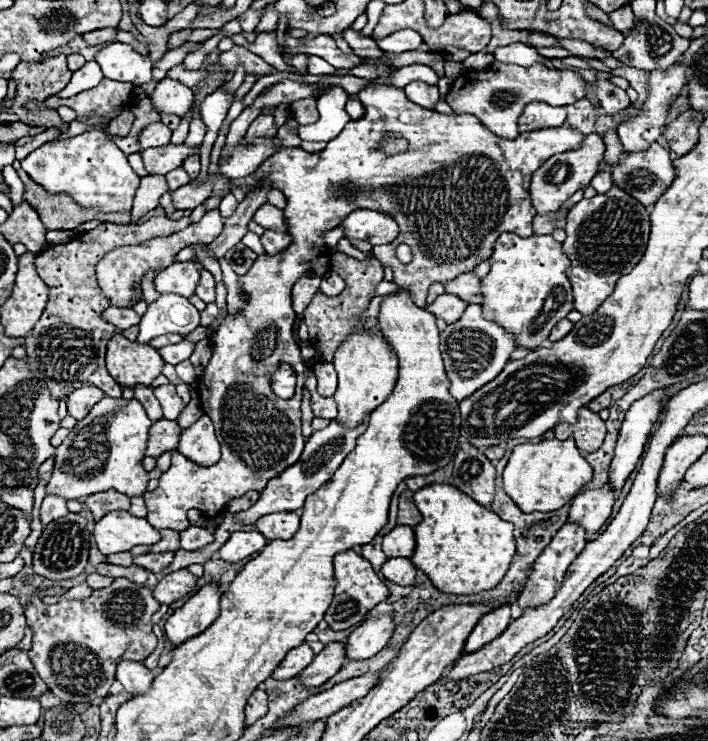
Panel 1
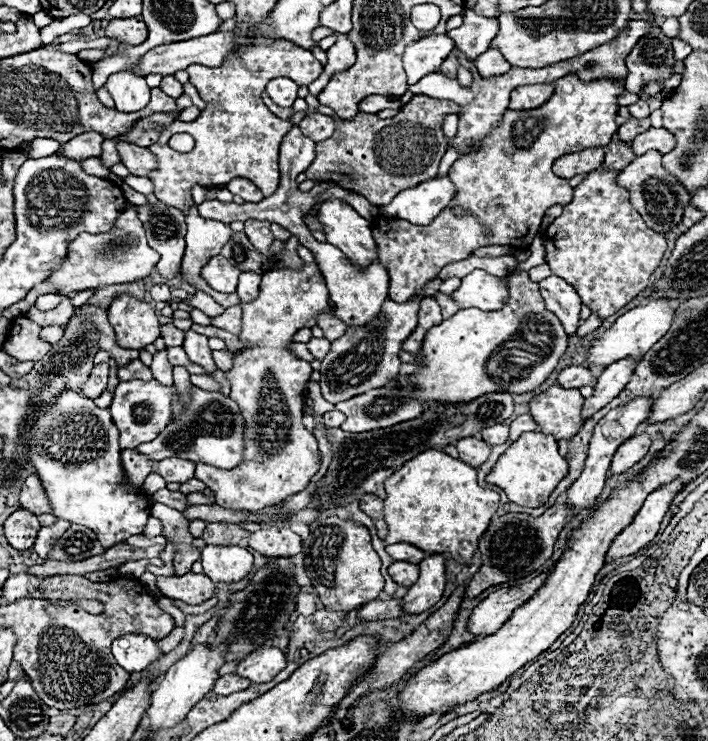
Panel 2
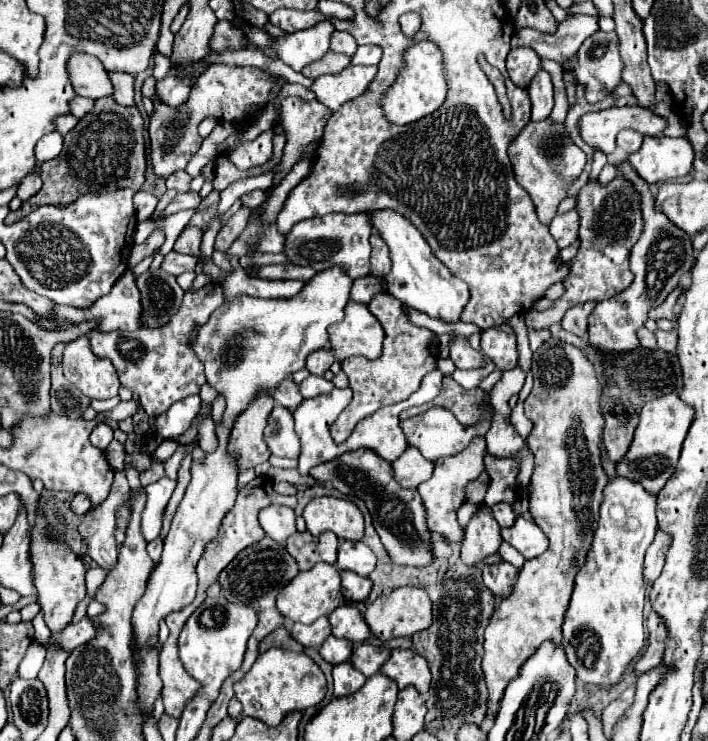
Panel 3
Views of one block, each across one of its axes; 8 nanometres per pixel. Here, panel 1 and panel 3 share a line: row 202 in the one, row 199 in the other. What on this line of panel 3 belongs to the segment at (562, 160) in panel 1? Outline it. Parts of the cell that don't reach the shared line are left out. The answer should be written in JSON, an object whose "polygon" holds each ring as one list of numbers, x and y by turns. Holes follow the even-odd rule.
{"polygon":[[546,118,546,122,526,124,514,142,510,142,508,156,516,174,516,182,532,196,540,222,548,226,556,216,558,202,562,202,566,196,568,184,584,170,586,154,564,134,562,124,554,124,550,118]]}

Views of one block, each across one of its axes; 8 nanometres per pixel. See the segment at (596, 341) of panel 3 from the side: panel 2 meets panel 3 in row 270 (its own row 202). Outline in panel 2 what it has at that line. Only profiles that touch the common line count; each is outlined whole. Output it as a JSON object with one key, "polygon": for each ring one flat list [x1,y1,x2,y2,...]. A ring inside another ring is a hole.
{"polygon":[[648,150,646,154,636,156,618,174,618,184,630,192,630,202,642,214,648,228,652,228,654,232,660,232,660,234,670,232,682,220,684,206,690,204,690,192,686,192,684,186,674,180,674,176,670,176,670,174,666,174,666,170,662,170,662,154,656,150]]}

